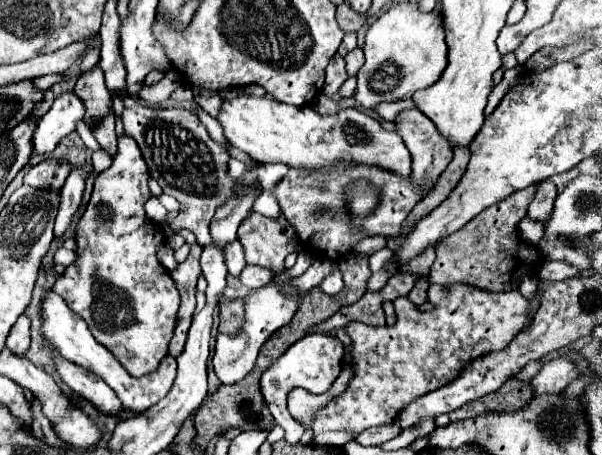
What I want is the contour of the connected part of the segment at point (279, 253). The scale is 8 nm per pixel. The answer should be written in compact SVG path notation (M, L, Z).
M252 212L240 224L238 240L244 248L248 264L270 268L276 276L286 270L284 258L290 252L300 250L300 242L296 242L296 232L292 230L292 226L288 226L288 220L284 216L272 220Z

